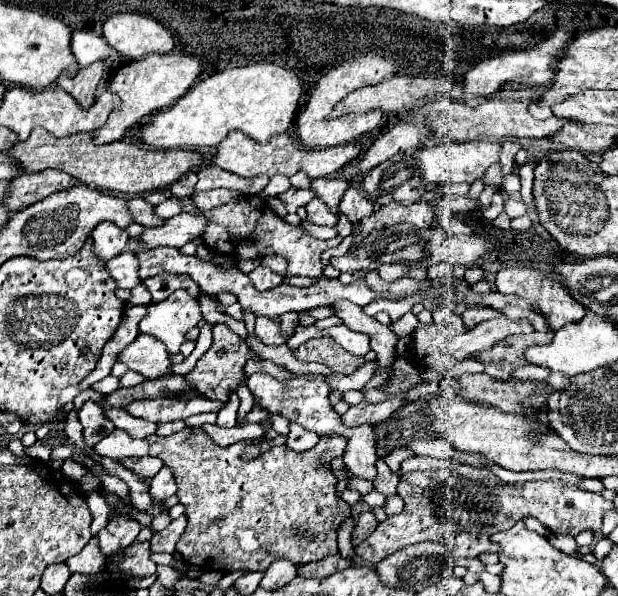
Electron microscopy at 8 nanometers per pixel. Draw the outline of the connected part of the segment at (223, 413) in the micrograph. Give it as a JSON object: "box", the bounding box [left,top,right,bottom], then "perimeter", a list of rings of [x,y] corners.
{"box":[216,391,240,428],"perimeter":[[[230,391],[228,393],[229,401],[222,410],[217,414],[216,424],[220,427],[230,428],[236,426],[237,412],[240,404],[240,399],[236,391]]]}

